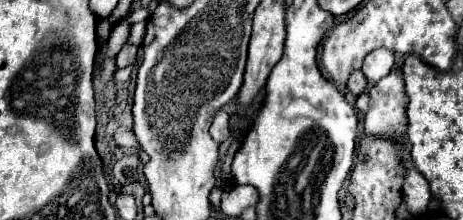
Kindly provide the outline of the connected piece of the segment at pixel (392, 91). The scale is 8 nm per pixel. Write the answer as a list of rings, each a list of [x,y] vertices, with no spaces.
[[[400,70],[390,72],[370,88],[370,108],[366,112],[366,134],[396,138],[404,142],[404,164],[410,162],[410,144],[406,140],[406,94]]]

